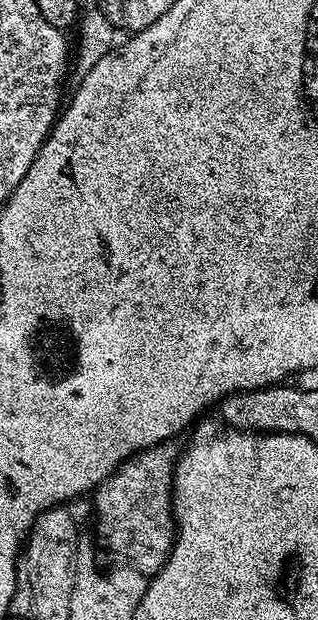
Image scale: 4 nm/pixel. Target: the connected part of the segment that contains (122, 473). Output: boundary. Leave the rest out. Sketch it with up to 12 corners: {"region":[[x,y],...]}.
{"region":[[174,445],[92,492],[99,537],[153,577],[174,548]]}

